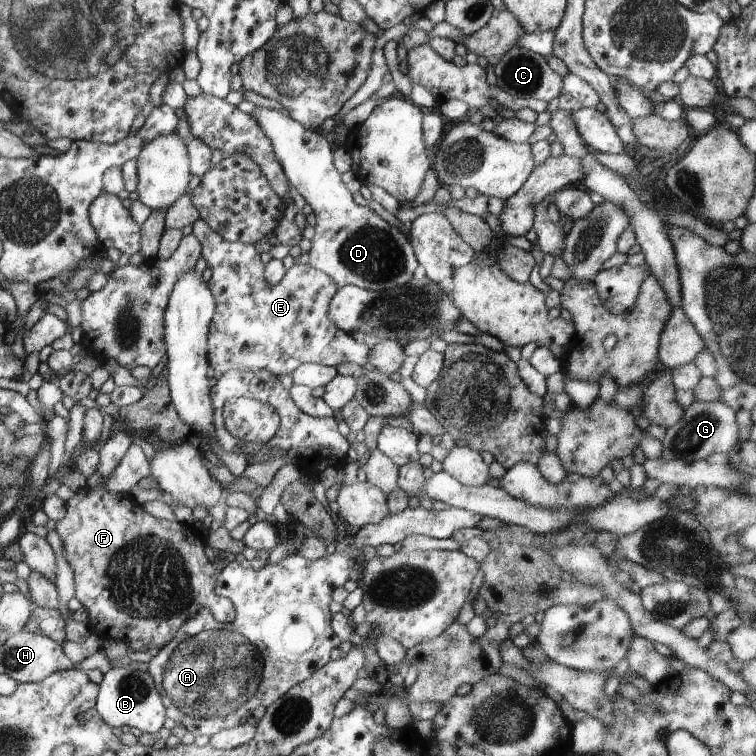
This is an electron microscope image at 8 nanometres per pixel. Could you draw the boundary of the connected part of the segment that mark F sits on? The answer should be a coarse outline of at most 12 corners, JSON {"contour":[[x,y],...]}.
{"contour":[[81,488],[53,522],[87,626],[164,647],[227,565],[200,532]]}

